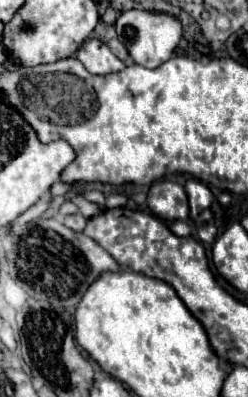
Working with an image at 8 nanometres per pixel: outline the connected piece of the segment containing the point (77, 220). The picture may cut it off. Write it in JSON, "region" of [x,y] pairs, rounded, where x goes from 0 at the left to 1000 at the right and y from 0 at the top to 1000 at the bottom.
{"region":[[[331,537],[274,542],[274,547],[258,552],[258,567],[266,567],[266,572],[282,572],[282,577],[298,577],[298,582],[339,582],[347,562],[355,562],[355,547],[339,547]]]}

